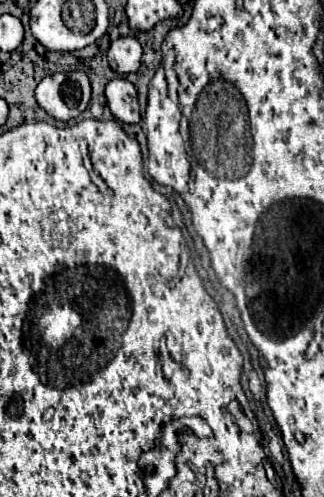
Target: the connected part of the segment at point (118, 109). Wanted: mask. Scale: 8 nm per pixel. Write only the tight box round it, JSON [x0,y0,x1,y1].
[104,80,140,124]

